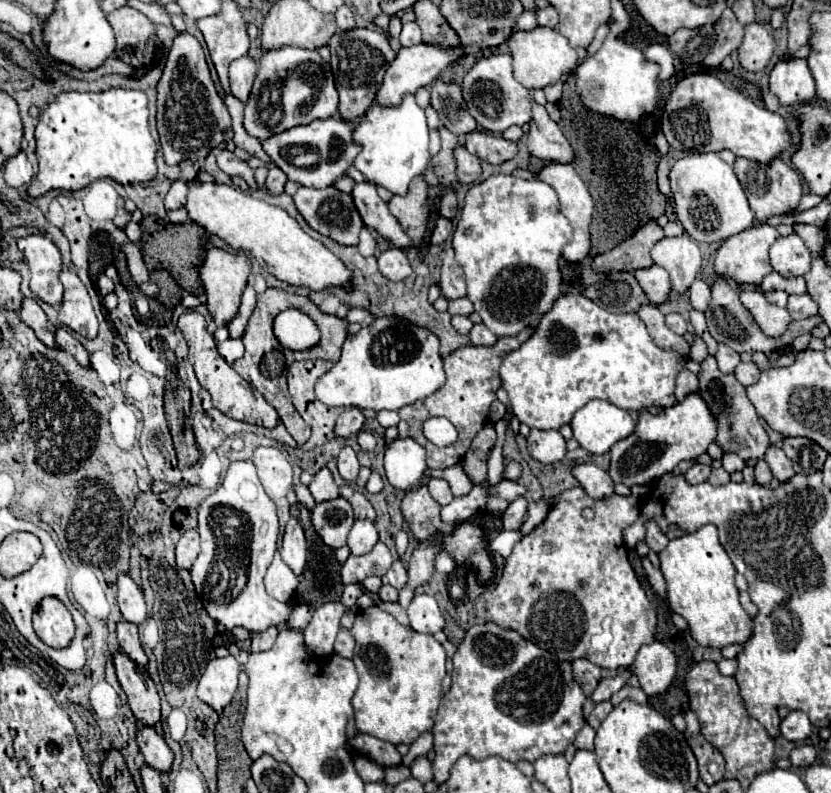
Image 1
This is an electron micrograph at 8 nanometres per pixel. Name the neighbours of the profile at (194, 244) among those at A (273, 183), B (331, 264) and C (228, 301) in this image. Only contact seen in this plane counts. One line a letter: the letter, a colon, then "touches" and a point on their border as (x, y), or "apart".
A: apart
B: touches (201, 226)
C: touches (199, 272)

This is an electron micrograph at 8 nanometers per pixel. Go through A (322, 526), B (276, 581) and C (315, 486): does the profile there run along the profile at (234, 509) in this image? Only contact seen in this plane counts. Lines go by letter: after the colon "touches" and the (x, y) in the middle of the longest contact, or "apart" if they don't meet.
A: apart
B: touches (264, 583)
C: apart

